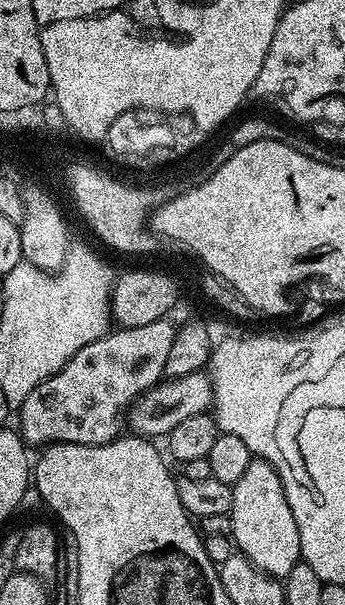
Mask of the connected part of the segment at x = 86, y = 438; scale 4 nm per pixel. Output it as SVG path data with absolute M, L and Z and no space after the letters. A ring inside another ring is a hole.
M164 319L157 323L145 323L145 327L116 328L107 336L81 347L81 351L77 351L77 355L73 355L73 359L69 359L61 371L45 379L45 383L33 387L23 404L18 406L19 436L31 447L46 447L57 441L78 445L104 445L114 441L124 428L127 410L132 403L164 380L165 359L169 356L169 347L173 347L176 330L176 326L169 322Z

